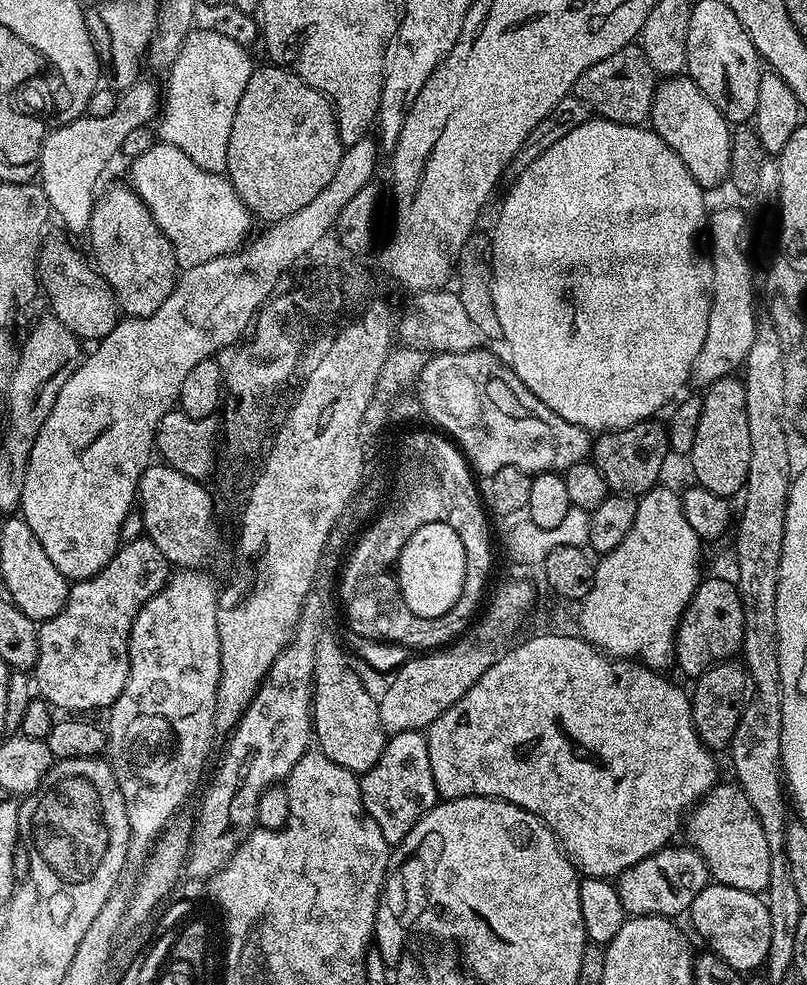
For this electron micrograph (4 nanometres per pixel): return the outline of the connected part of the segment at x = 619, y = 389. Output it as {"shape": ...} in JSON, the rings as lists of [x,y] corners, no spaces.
{"shape":[[[589,118],[577,129],[571,130],[570,134],[531,162],[511,183],[512,189],[500,208],[500,217],[496,220],[496,229],[490,232],[490,239],[494,310],[498,310],[498,323],[502,326],[503,343],[508,344],[507,359],[513,371],[550,411],[592,434],[651,421],[657,415],[655,412],[662,411],[664,407],[667,409],[681,395],[679,392],[683,390],[684,383],[689,383],[698,350],[702,350],[702,342],[706,342],[706,326],[710,322],[712,305],[712,261],[709,253],[700,249],[704,235],[699,226],[706,213],[703,206],[705,189],[694,182],[690,170],[682,166],[682,158],[678,158],[678,154],[674,154],[674,150],[670,150],[670,146],[666,146],[666,142],[662,142],[651,127],[615,124],[599,118]]]}

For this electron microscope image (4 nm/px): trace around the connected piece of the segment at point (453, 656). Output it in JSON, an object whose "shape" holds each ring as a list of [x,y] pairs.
{"shape":[[[468,648],[465,652],[450,651],[420,654],[417,660],[416,657],[410,658],[396,669],[391,677],[392,685],[378,696],[385,733],[426,730],[442,713],[450,710],[450,706],[454,706],[454,702],[458,702],[458,698],[462,698],[462,694],[466,694],[466,690],[470,690],[470,686],[474,686],[482,674],[486,674],[494,659],[493,653],[488,653],[484,648]]]}

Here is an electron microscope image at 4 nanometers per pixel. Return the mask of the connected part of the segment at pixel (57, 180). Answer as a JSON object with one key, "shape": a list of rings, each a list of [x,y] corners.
{"shape":[[[141,78],[119,93],[114,111],[106,114],[106,118],[94,118],[85,114],[76,120],[61,123],[61,128],[53,132],[51,129],[45,135],[40,147],[38,183],[44,189],[55,219],[64,223],[65,233],[87,233],[92,205],[97,197],[96,179],[100,176],[100,168],[106,167],[112,155],[115,157],[119,153],[130,130],[151,125],[161,108],[161,89],[155,88],[147,78]]]}

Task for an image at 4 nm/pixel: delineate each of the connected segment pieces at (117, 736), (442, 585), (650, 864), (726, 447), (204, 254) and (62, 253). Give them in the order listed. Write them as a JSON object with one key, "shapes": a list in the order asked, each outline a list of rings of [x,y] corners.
{"shapes":[[[[182,568],[173,571],[169,575],[167,584],[154,598],[150,598],[138,610],[134,618],[134,626],[130,630],[128,639],[128,681],[126,686],[122,686],[122,694],[112,703],[110,711],[107,713],[108,724],[106,731],[108,734],[108,747],[106,749],[107,759],[112,766],[112,773],[118,782],[118,790],[122,790],[122,798],[126,802],[126,818],[130,822],[130,842],[128,843],[129,869],[136,870],[148,859],[148,853],[160,839],[161,834],[169,824],[177,819],[176,811],[188,800],[188,795],[196,788],[196,782],[203,772],[204,762],[208,758],[208,750],[212,746],[212,735],[217,731],[214,726],[214,710],[216,709],[216,699],[218,698],[218,682],[220,681],[220,642],[218,640],[218,584],[212,581],[212,576],[200,568]]],[[[432,522],[414,530],[414,534],[402,546],[394,573],[401,596],[414,614],[426,619],[446,614],[458,601],[466,575],[466,550],[457,531],[446,522]]],[[[669,846],[642,858],[621,872],[615,881],[618,898],[622,898],[625,913],[632,916],[667,916],[676,918],[687,913],[696,895],[710,882],[708,867],[703,858],[690,846]]],[[[735,375],[722,378],[709,384],[703,393],[702,418],[698,422],[698,434],[694,434],[694,446],[690,453],[692,472],[696,475],[695,483],[701,488],[725,498],[739,493],[748,482],[750,470],[750,422],[746,422],[746,390],[743,379]]],[[[154,142],[146,154],[135,157],[130,187],[142,198],[154,222],[174,246],[181,269],[202,266],[210,258],[229,256],[245,247],[254,217],[241,202],[227,175],[194,166],[178,146]]],[[[49,235],[41,246],[39,283],[42,285],[42,292],[48,295],[51,313],[75,336],[84,342],[99,342],[106,334],[110,334],[110,330],[114,330],[116,321],[121,319],[122,313],[116,296],[99,271],[87,259],[84,261],[79,250],[63,240],[63,235],[60,236]]]]}

